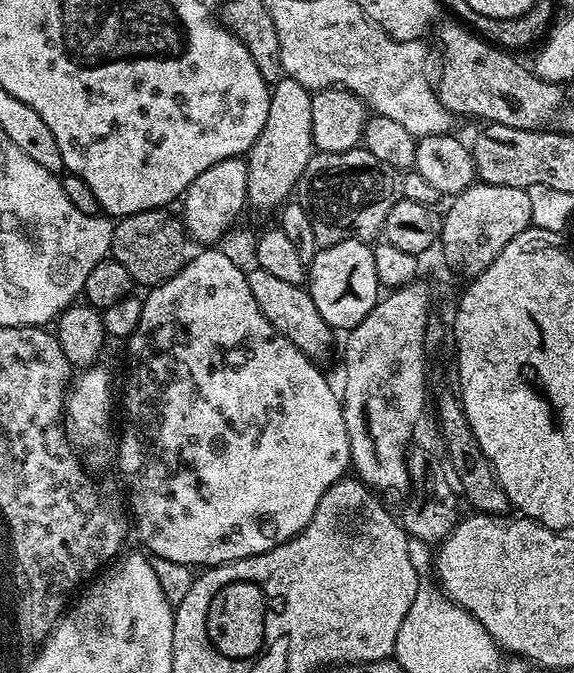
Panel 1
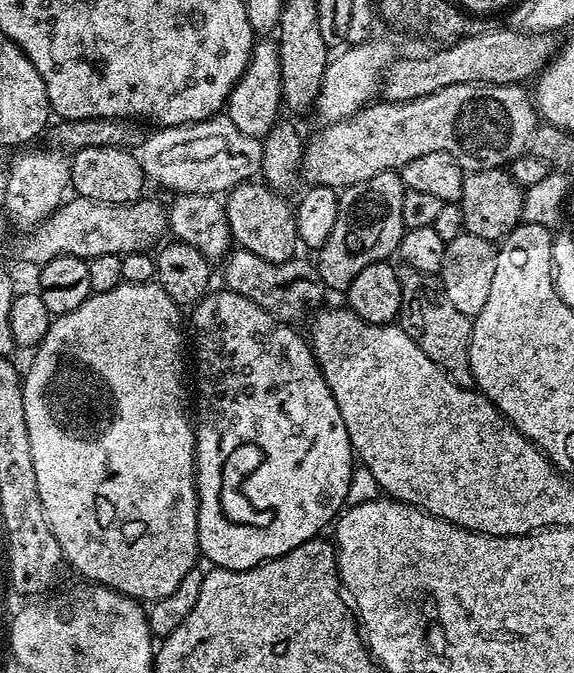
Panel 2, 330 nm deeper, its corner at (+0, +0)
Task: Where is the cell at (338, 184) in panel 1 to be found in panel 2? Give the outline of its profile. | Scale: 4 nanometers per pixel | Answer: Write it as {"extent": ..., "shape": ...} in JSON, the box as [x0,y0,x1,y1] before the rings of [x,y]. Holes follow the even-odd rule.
{"extent":[314,171,406,293],"shape":[[[399,171],[379,172],[366,182],[343,189],[339,193],[338,218],[330,238],[318,249],[320,256],[314,260],[316,275],[325,289],[347,293],[350,282],[358,278],[366,266],[379,264],[395,257],[406,231],[402,222],[402,194],[405,186]]]}

